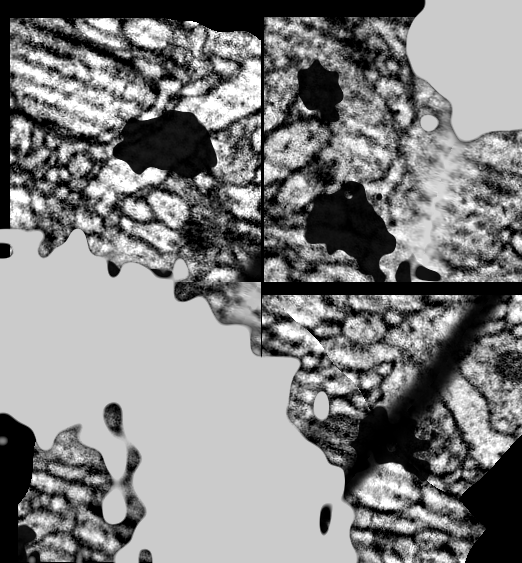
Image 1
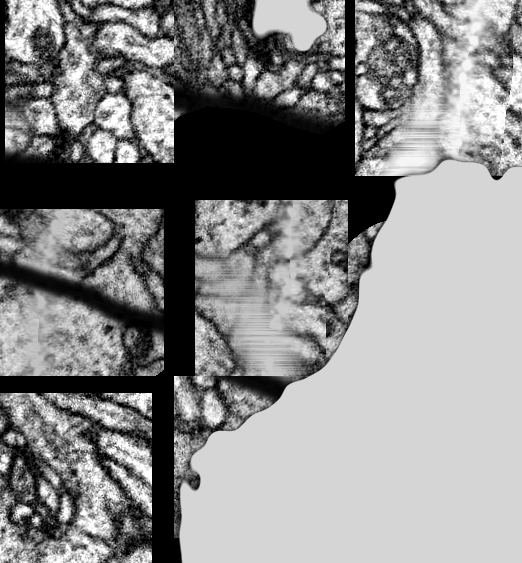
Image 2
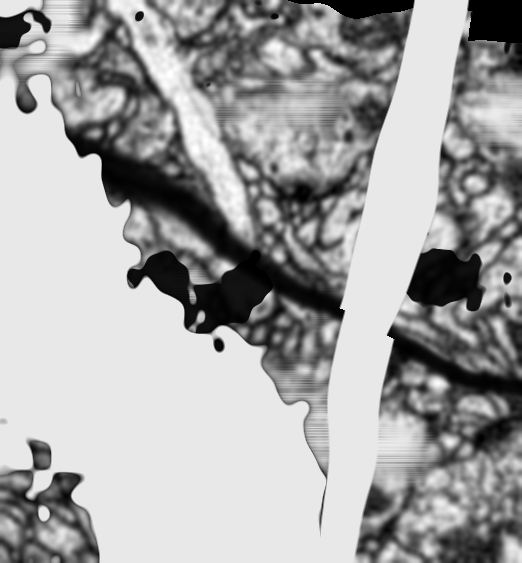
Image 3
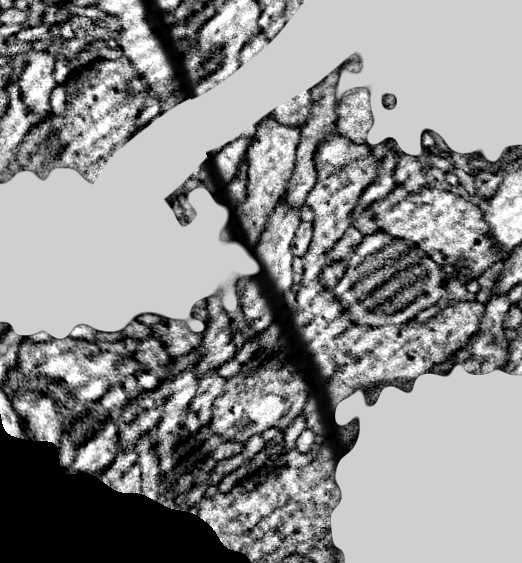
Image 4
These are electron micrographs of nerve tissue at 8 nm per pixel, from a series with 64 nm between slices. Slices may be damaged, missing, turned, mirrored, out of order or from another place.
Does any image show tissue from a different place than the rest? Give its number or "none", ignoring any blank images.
none

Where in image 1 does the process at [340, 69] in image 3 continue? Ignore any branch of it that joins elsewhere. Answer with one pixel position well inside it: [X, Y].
[106, 30]

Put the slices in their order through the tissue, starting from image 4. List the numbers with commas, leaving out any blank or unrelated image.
4, 3, 1, 2

